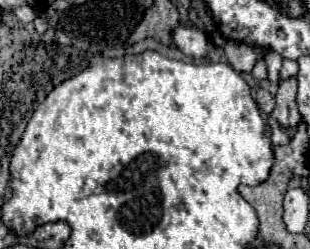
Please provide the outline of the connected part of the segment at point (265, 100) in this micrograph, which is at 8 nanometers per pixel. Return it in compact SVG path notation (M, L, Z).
M263 87L255 93L255 101L257 101L257 105L259 105L259 109L261 109L263 113L271 113L273 107L275 107L273 95L271 95L267 89L263 89Z

